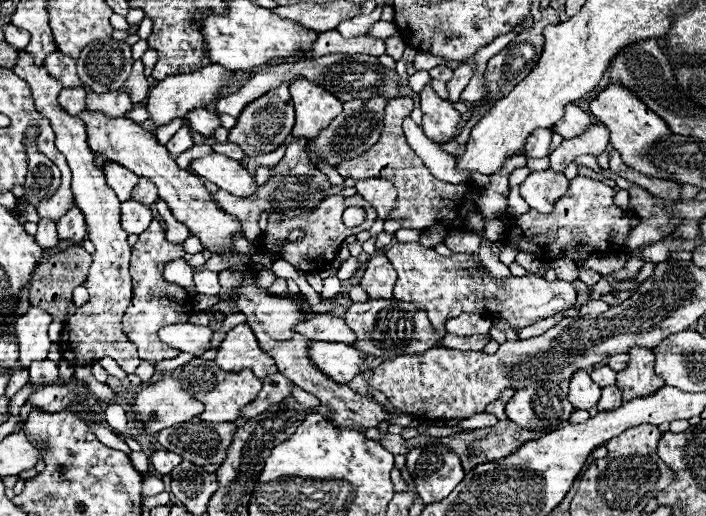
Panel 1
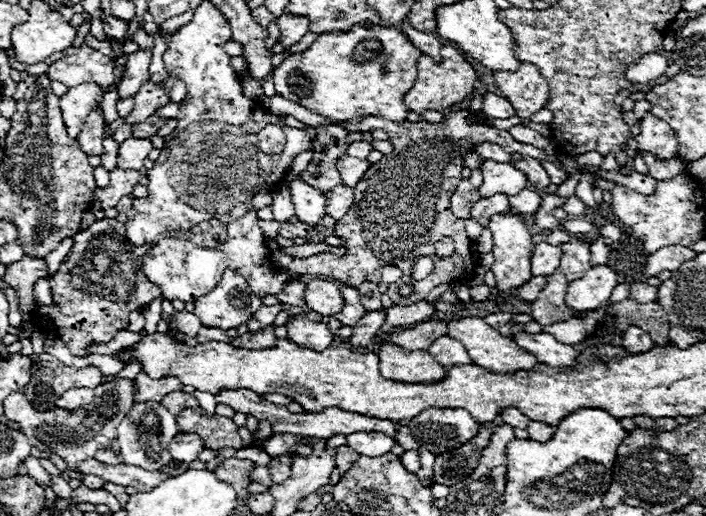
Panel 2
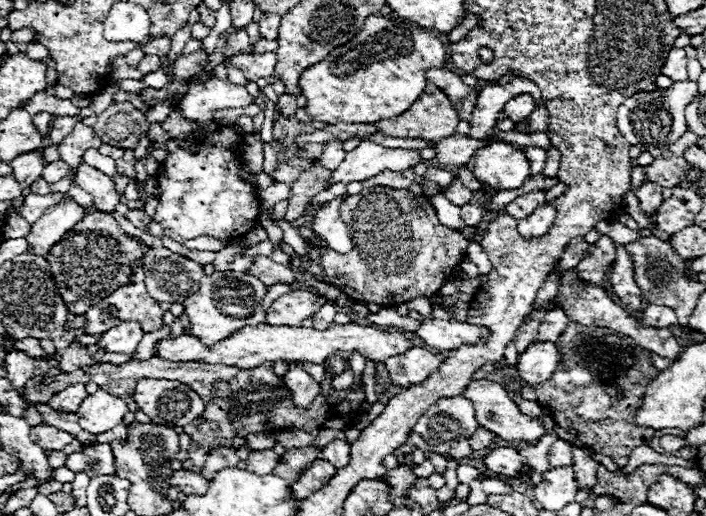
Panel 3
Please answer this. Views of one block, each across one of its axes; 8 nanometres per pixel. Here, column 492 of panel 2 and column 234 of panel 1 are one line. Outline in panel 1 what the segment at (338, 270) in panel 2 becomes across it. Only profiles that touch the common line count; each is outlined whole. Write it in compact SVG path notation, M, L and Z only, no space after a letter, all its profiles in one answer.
M282 84L276 90L260 96L260 100L254 100L252 104L248 104L248 108L244 108L244 112L240 114L238 124L230 130L228 142L238 144L246 152L246 156L260 156L284 144L294 128L294 104L292 104L288 86L290 84Z

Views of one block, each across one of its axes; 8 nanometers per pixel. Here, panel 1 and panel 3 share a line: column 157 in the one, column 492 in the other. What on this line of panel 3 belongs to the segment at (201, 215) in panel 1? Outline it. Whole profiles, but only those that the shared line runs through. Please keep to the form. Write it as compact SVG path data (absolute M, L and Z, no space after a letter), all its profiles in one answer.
M490 140L468 160L466 168L484 184L500 190L520 188L530 176L530 162L516 144Z

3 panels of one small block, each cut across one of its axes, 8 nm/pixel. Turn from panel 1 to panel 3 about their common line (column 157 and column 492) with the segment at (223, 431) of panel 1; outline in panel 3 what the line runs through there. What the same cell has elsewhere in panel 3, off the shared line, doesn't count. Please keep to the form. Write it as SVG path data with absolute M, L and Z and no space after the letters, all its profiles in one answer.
M478 428L470 438L468 438L468 442L470 442L470 446L472 446L472 450L484 450L484 448L488 448L490 444L492 444L492 440L494 440L496 436L492 434L492 432L488 432L486 428Z

